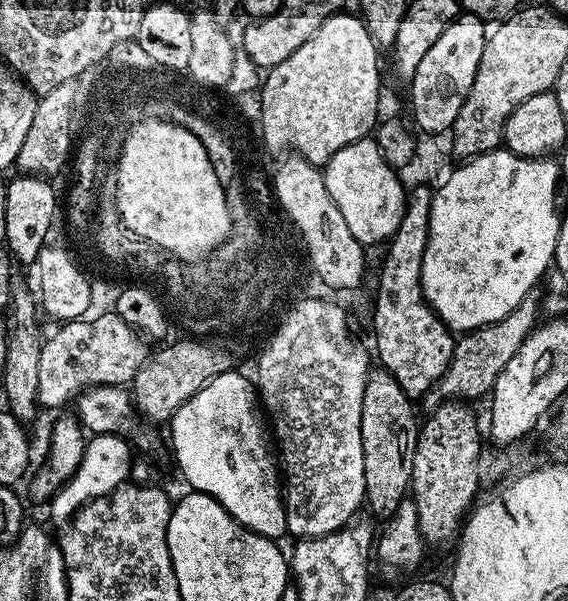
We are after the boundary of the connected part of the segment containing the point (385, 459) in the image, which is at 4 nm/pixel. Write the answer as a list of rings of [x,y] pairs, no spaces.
[[[375,368],[365,380],[365,400],[361,404],[361,448],[365,460],[365,499],[366,509],[372,510],[379,520],[386,520],[397,512],[397,504],[401,504],[411,489],[413,476],[413,454],[417,449],[420,419],[415,419],[412,399],[408,398],[401,384],[393,380],[393,376],[385,369]]]

